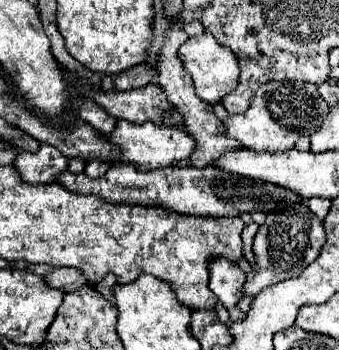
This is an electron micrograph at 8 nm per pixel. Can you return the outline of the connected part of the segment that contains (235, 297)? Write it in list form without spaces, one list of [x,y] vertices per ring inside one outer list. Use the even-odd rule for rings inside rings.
[[[215,260],[209,266],[211,280],[209,288],[215,292],[219,302],[227,308],[231,322],[245,320],[245,314],[237,308],[239,300],[243,298],[243,284],[245,284],[245,272],[227,260]]]

